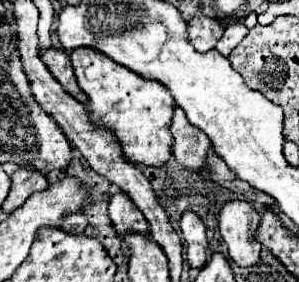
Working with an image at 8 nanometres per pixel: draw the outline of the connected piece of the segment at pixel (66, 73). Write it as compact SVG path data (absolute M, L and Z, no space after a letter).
M48 48L48 50L42 50L42 60L44 64L48 66L48 70L52 72L52 76L62 84L62 88L72 94L78 102L82 104L88 104L88 98L86 94L80 90L78 82L76 82L76 76L74 76L74 70L72 70L72 64L70 64L70 58L66 52L62 50L56 50L56 48Z

